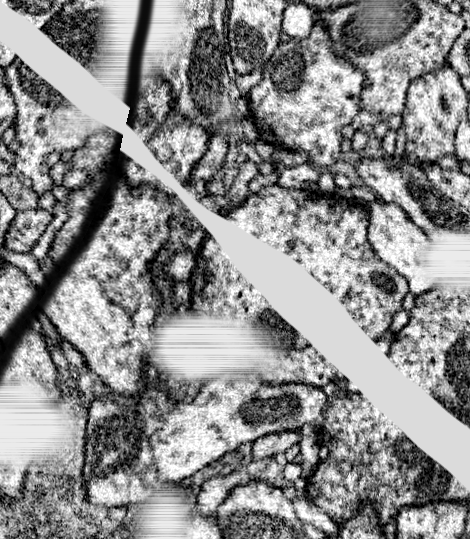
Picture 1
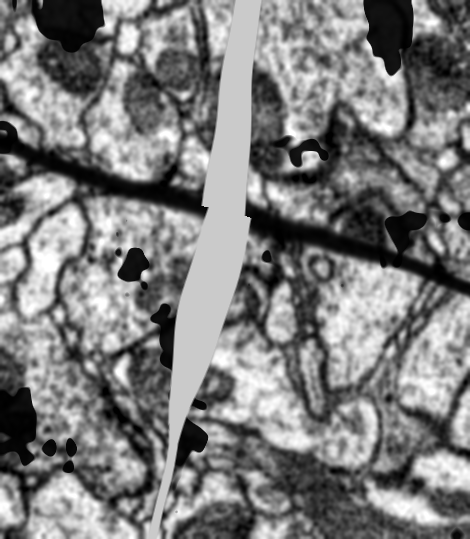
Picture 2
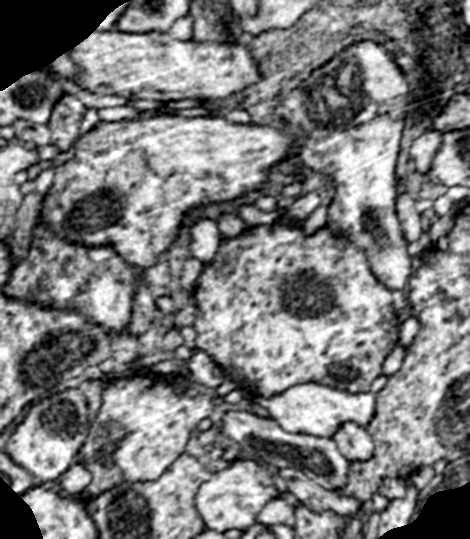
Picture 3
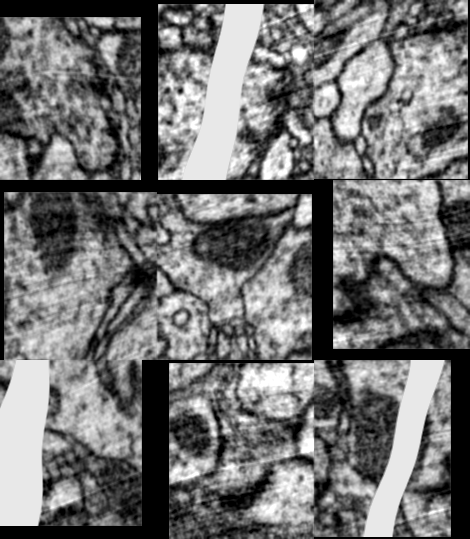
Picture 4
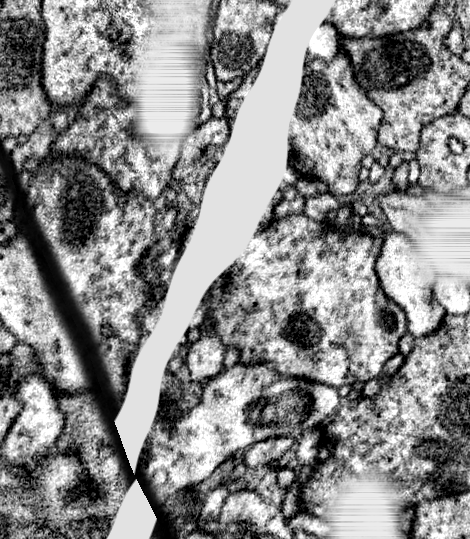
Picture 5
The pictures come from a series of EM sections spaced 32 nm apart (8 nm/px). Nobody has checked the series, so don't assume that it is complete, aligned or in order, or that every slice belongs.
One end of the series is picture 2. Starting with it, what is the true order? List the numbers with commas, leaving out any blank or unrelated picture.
2, 4, 5, 1, 3

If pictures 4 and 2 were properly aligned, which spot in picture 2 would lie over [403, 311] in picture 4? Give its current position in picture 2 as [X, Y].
[355, 161]

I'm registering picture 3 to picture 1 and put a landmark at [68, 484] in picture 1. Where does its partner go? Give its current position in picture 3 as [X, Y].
[342, 39]

